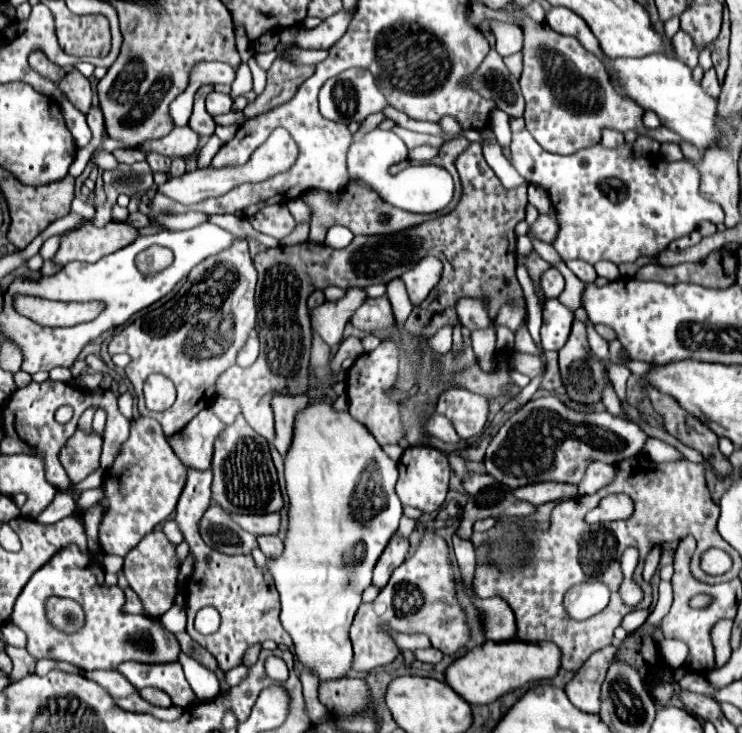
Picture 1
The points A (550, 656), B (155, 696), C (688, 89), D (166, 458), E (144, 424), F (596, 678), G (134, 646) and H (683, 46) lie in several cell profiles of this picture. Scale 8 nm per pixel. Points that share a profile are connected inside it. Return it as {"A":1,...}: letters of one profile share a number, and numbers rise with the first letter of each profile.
{"A":1,"B":2,"C":3,"D":4,"E":4,"F":5,"G":6,"H":7}

